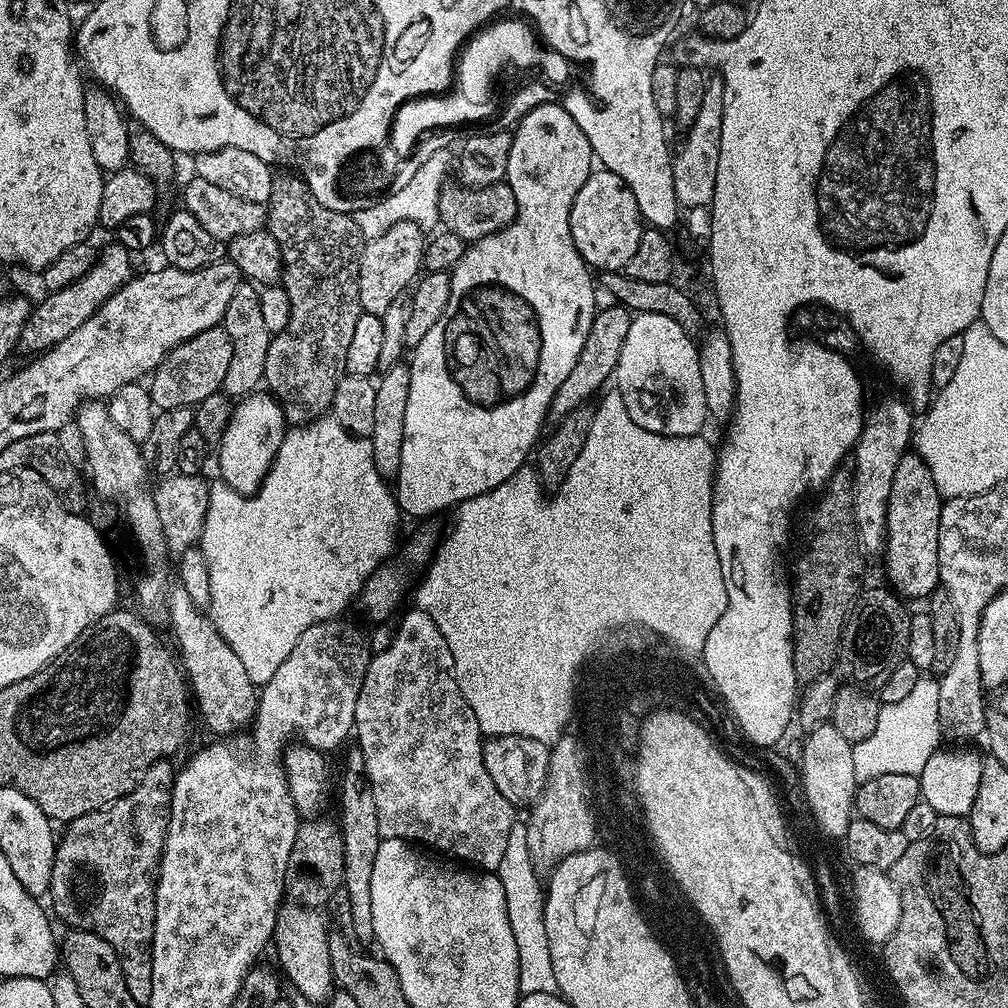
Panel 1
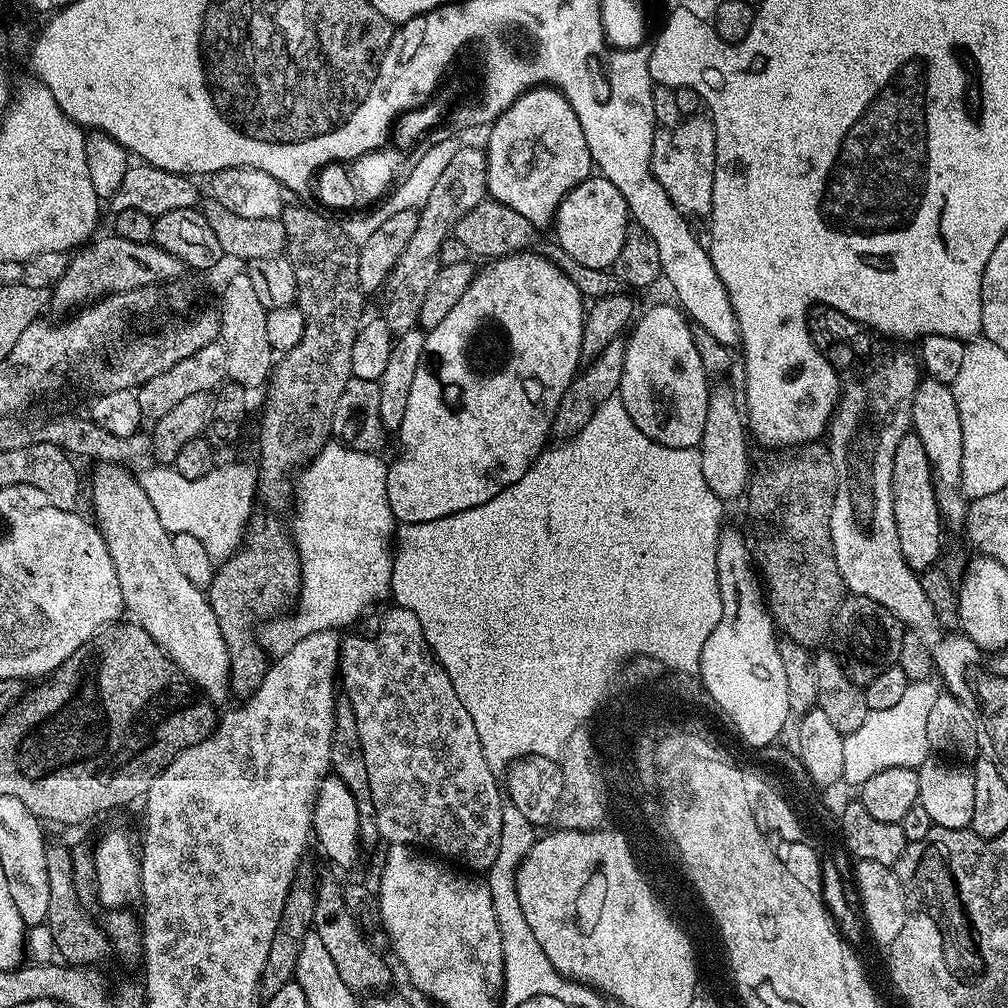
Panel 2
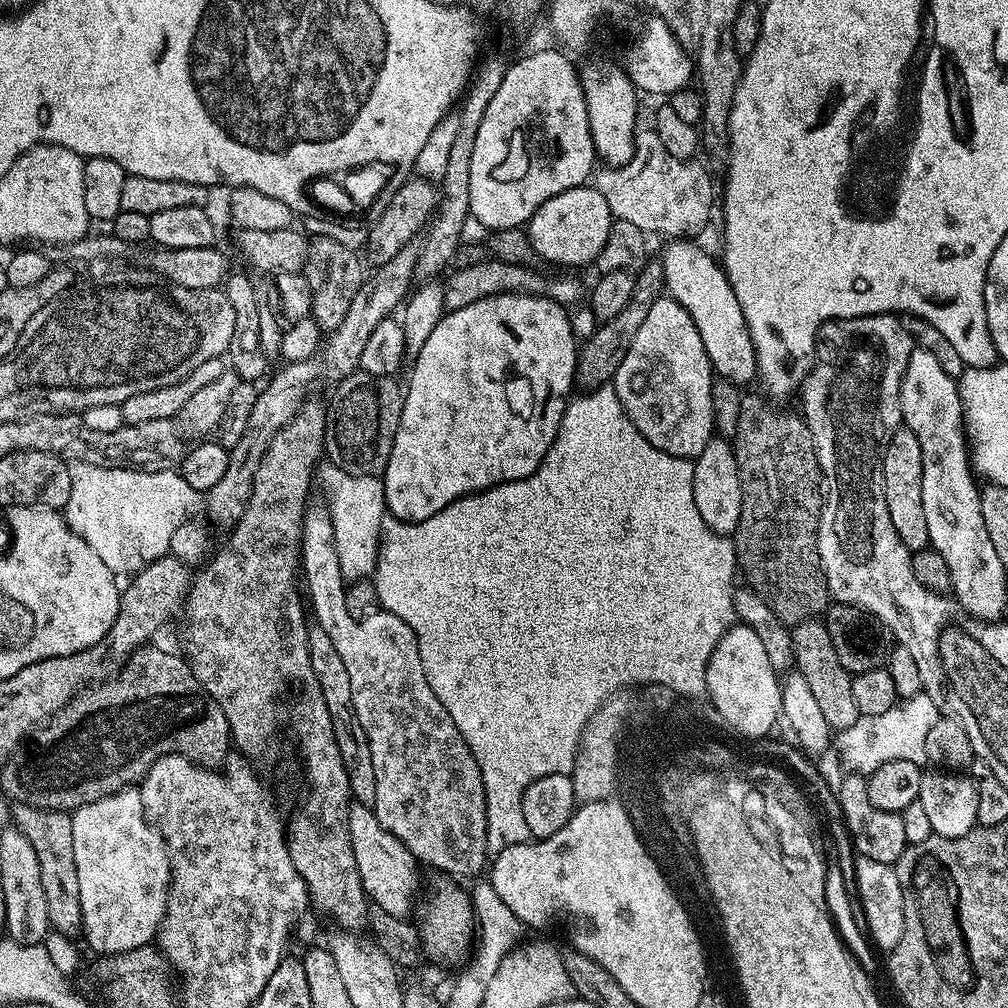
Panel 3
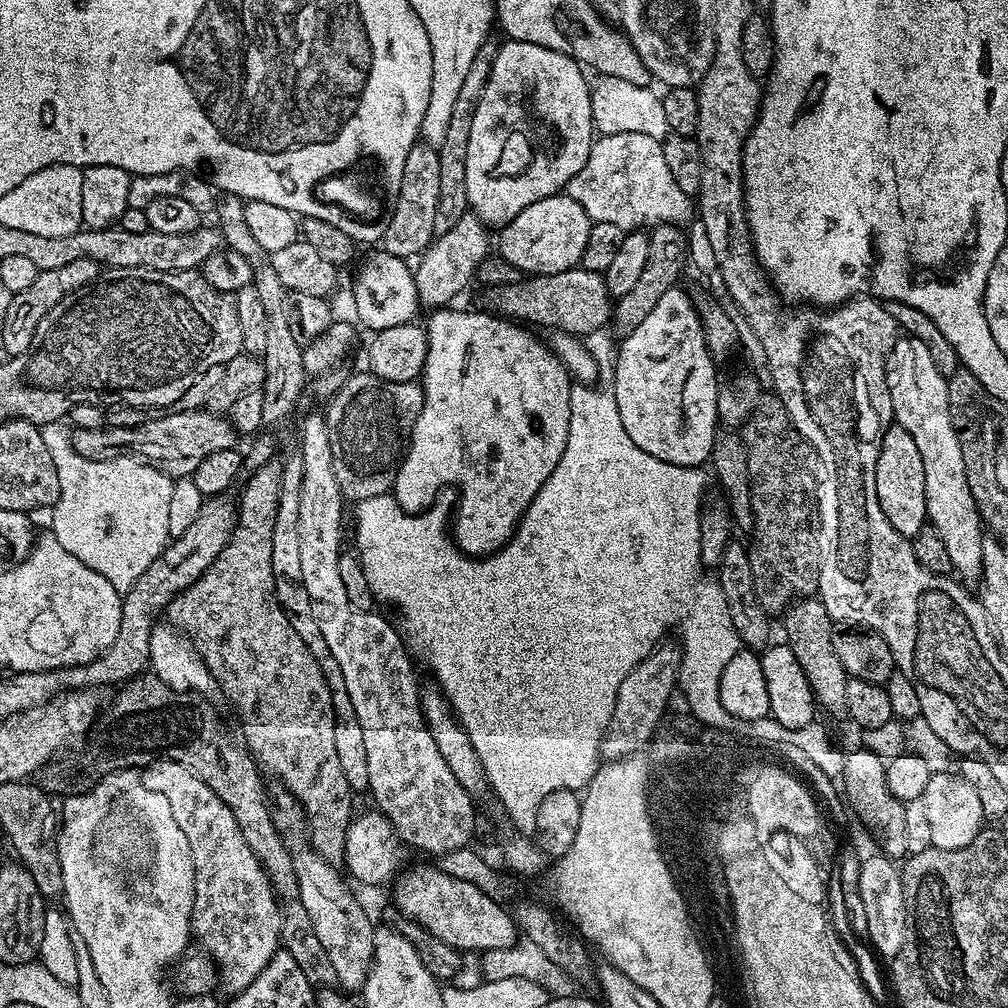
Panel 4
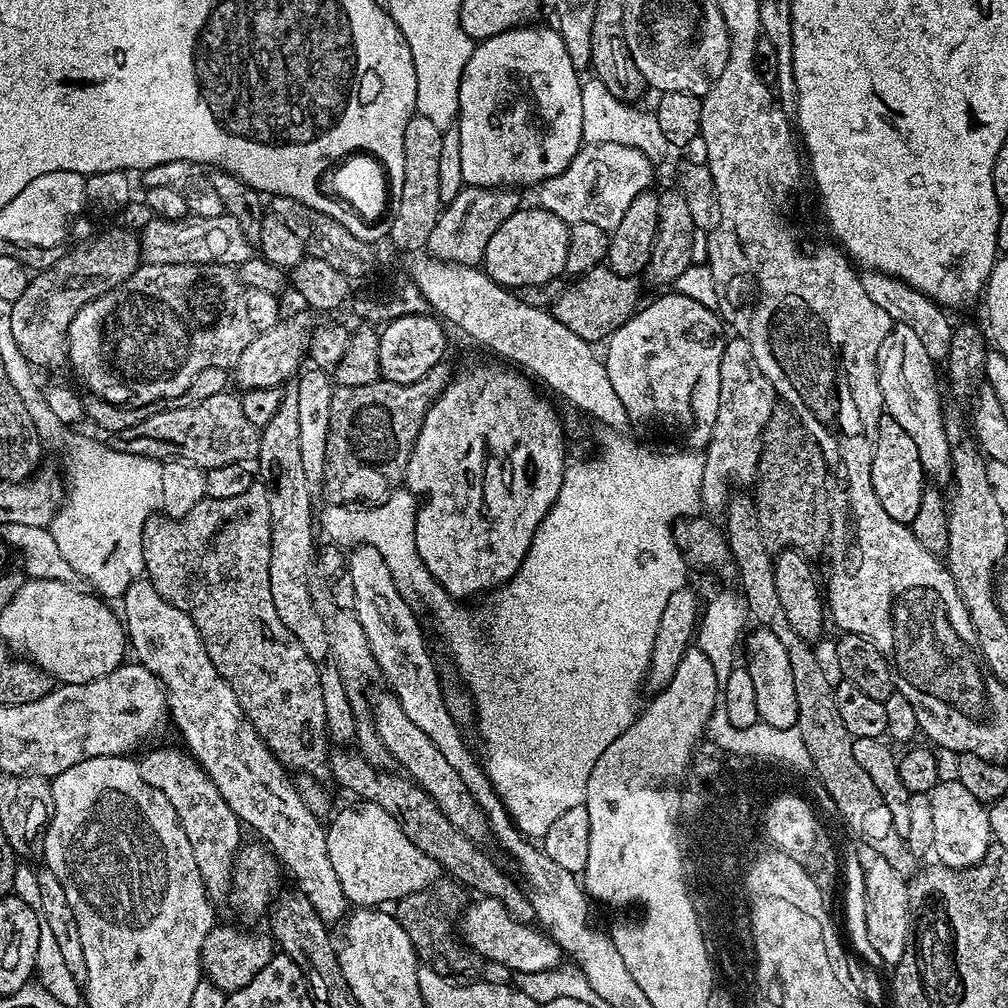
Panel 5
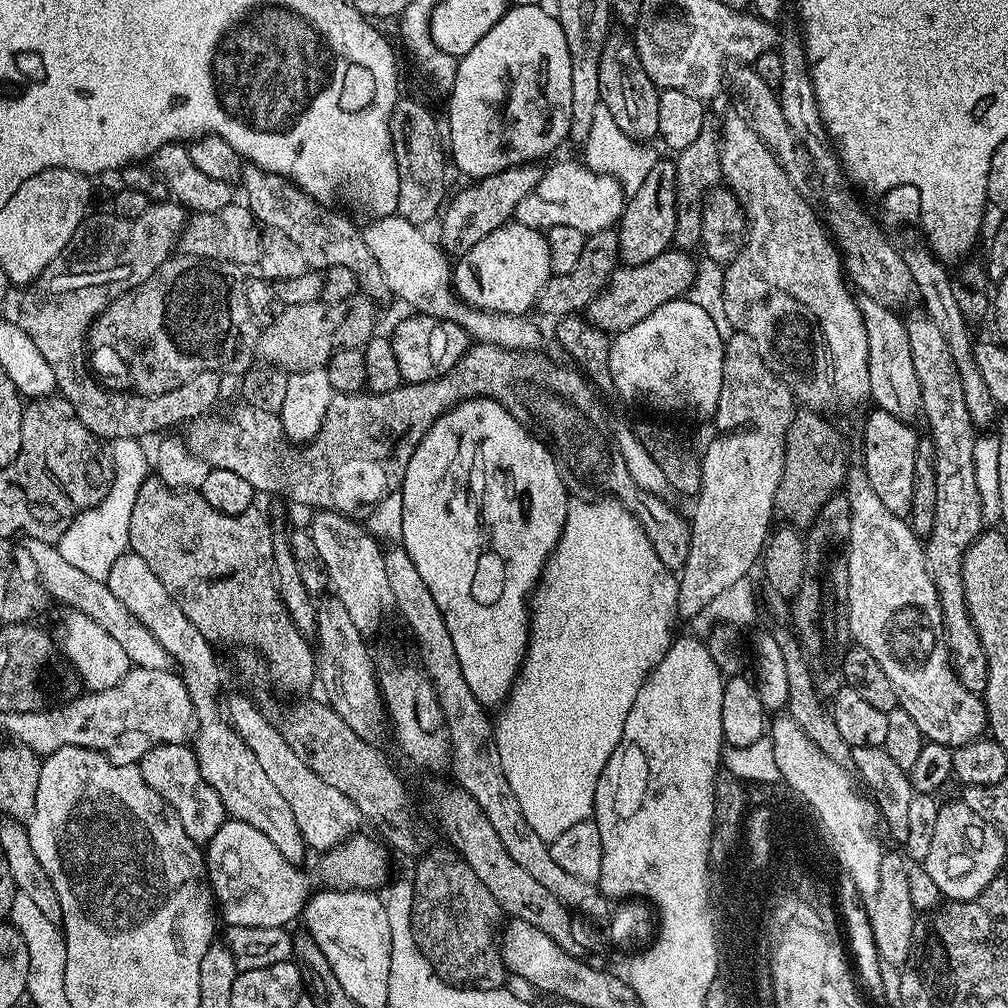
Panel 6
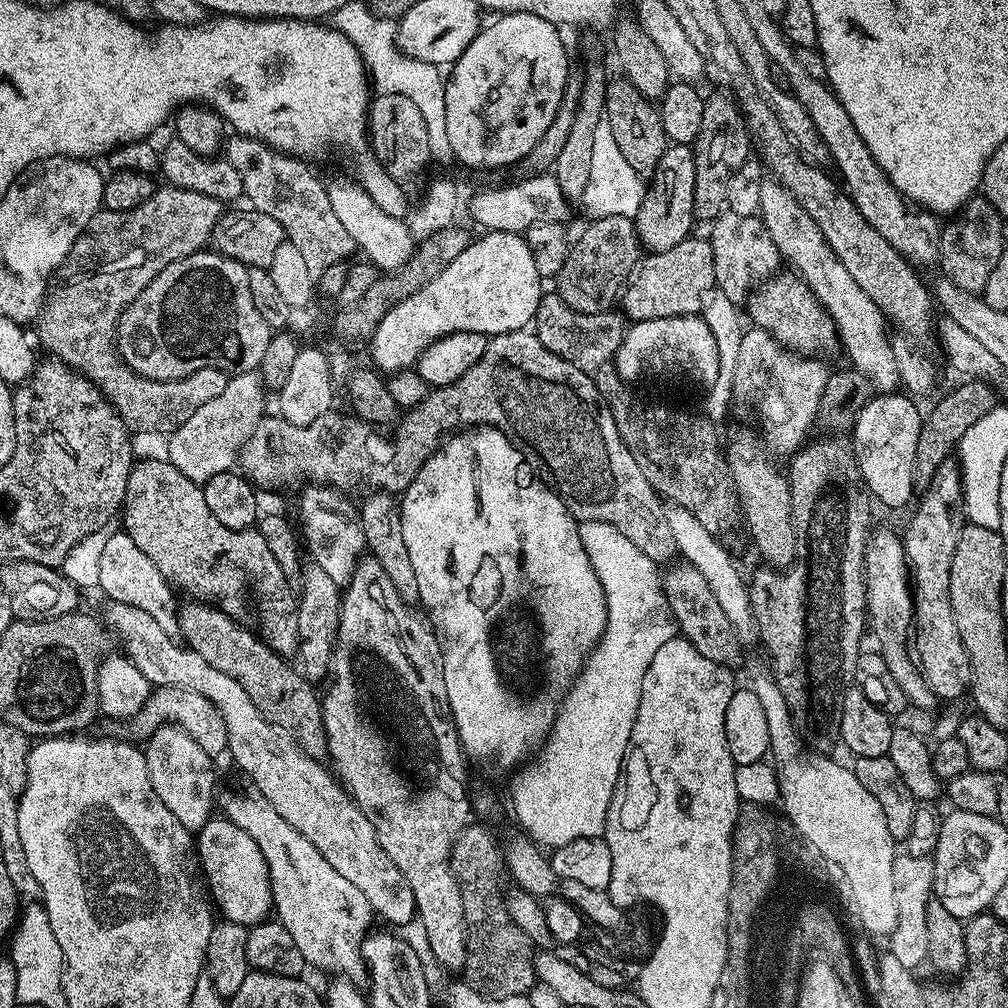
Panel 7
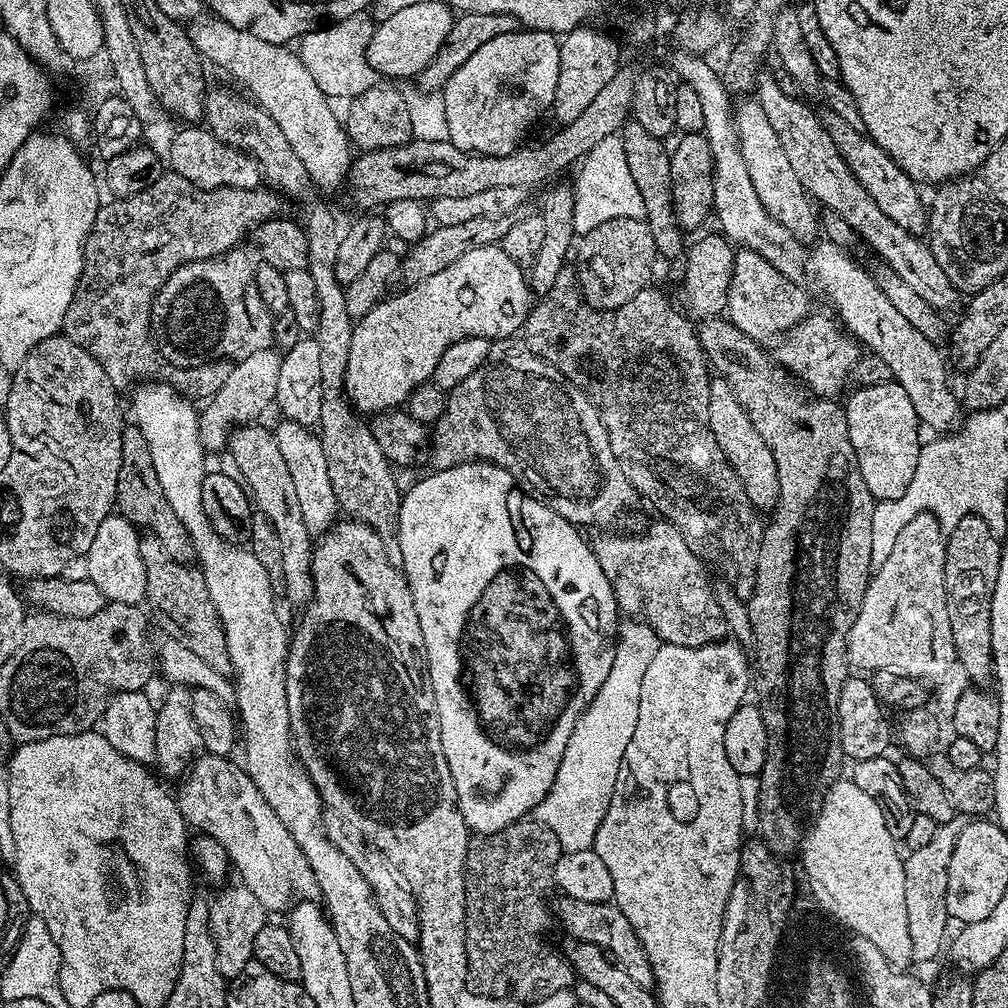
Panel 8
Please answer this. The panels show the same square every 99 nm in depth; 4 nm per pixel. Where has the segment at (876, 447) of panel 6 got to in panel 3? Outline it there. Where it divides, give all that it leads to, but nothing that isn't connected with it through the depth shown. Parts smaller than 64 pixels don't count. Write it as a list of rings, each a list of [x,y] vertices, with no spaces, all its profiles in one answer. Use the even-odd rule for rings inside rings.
[[[899,428],[886,446],[882,482],[886,494],[886,510],[890,510],[890,522],[894,522],[898,538],[902,538],[911,553],[925,551],[929,543],[926,510],[922,510],[922,446],[918,446],[918,438],[914,438],[908,428]]]

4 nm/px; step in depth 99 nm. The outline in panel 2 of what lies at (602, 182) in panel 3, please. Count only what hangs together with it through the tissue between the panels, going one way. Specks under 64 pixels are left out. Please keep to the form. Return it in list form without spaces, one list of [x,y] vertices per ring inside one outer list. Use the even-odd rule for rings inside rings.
[[[697,114],[681,119],[669,128],[672,128],[669,132],[657,131],[652,143],[652,172],[666,190],[666,194],[670,194],[670,202],[674,202],[676,209],[689,217],[707,217],[712,211],[714,194],[714,126],[707,115]]]

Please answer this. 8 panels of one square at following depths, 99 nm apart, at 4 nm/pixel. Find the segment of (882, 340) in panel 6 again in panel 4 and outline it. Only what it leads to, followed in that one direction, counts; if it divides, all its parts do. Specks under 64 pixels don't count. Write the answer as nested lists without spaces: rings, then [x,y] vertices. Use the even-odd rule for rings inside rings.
[[[909,335],[897,339],[888,355],[886,382],[895,423],[903,426],[906,434],[914,438],[918,454],[922,454],[922,470],[926,470],[928,524],[938,530],[938,536],[946,545],[955,575],[964,582],[979,581],[984,574],[982,550],[986,538],[970,486],[966,486],[966,469],[962,449],[958,447],[958,434],[954,434],[954,422],[950,422],[948,382],[938,366],[934,366],[926,342]]]

